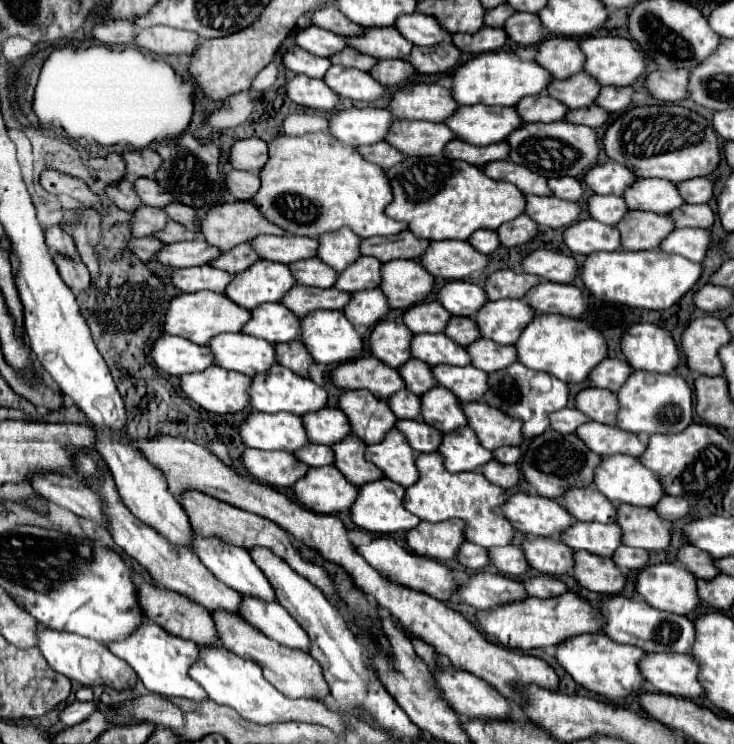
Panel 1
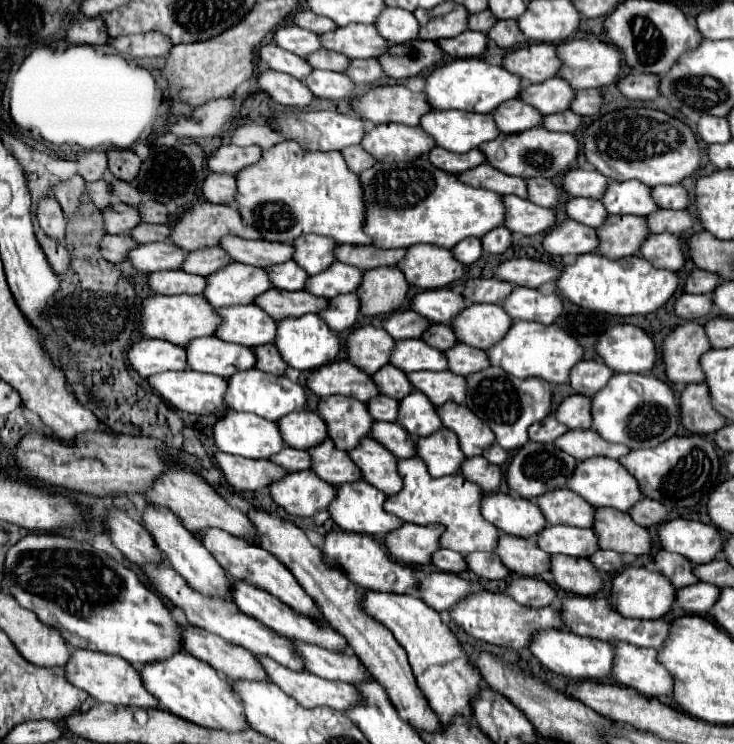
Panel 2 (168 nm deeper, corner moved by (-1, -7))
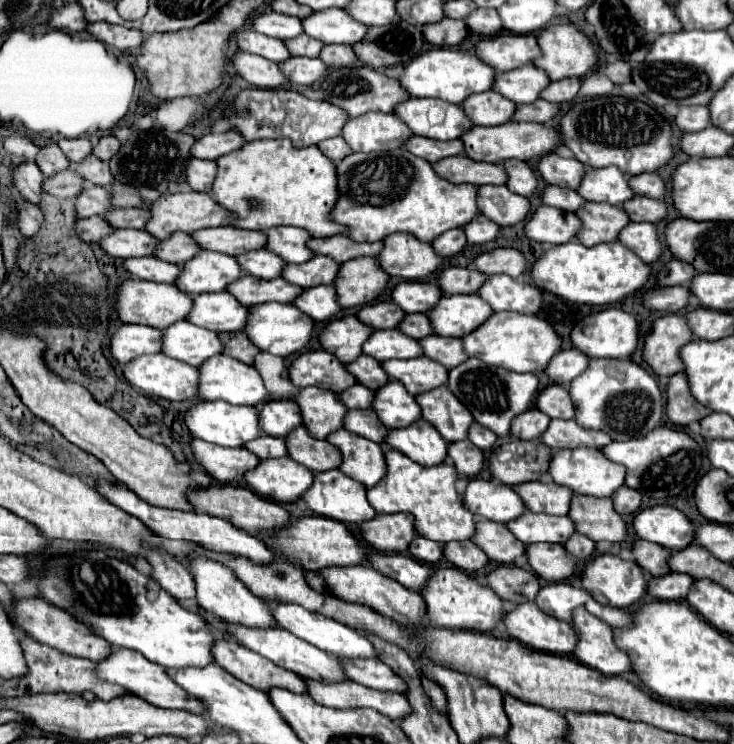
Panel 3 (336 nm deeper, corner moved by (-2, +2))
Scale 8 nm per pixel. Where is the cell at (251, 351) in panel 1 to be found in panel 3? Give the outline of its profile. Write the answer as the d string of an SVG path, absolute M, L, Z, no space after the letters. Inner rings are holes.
M186 320L170 324L162 330L162 354L182 360L192 366L200 366L214 354L222 352L222 342L216 332L198 328Z

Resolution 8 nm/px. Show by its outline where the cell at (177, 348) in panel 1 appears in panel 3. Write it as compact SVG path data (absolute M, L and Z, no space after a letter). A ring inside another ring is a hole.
M122 324L110 338L110 354L120 364L126 364L142 354L158 354L160 352L162 332L156 328Z

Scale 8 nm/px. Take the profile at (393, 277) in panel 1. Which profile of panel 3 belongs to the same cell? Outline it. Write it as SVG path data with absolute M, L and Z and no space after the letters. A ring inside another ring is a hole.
M374 258L348 260L346 264L340 264L338 280L334 280L338 304L342 304L342 308L370 304L382 294L386 282L388 274L382 272Z

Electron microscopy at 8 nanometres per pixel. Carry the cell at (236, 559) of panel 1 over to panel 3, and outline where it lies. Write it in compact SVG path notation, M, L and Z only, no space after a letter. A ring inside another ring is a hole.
M268 602L268 604L270 604L270 610L272 610L274 618L278 620L278 624L284 630L288 630L294 636L300 636L302 640L322 648L324 652L330 652L332 656L350 658L350 660L352 658L378 658L372 642L354 628L348 628L348 626L344 626L344 624L332 620L332 618L326 618L326 616L322 616L318 612L308 612L306 608L302 608L298 604L282 604L282 602Z

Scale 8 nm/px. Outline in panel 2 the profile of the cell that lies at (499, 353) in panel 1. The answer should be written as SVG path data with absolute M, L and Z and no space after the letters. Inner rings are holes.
M457 343L453 349L445 351L445 355L449 361L449 371L463 377L489 367L489 357L485 357L485 351L469 347L465 343Z

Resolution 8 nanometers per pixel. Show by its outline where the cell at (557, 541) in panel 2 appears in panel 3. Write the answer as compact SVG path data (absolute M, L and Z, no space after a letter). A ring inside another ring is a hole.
M524 512L518 520L506 524L510 532L526 546L534 542L566 542L574 534L574 524L568 516L546 516Z

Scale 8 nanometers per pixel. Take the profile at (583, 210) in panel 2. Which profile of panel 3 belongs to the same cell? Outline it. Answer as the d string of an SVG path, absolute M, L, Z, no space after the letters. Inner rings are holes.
M546 186L540 192L540 198L546 206L562 208L568 212L578 210L586 202L586 200L582 200L582 196L576 190L568 190L568 188L560 188L560 186Z

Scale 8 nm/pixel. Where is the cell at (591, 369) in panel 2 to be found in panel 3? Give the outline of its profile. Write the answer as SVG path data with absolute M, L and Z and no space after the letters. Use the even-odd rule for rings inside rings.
M570 348L570 350L558 352L558 356L554 356L554 360L550 360L550 364L546 366L544 372L550 378L550 382L566 386L586 370L586 364L588 364L588 356L584 356L576 348Z

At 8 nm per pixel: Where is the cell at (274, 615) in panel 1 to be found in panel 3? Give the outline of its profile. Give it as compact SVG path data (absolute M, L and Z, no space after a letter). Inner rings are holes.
M340 660L352 682L374 690L406 694L406 682L382 660Z

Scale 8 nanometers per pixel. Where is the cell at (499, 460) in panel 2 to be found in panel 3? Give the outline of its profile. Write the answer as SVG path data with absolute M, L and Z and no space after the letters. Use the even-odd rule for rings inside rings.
M472 422L470 430L468 430L468 440L474 446L478 446L480 450L490 450L494 446L494 442L496 442L496 434L490 432L488 428L482 428L482 424Z

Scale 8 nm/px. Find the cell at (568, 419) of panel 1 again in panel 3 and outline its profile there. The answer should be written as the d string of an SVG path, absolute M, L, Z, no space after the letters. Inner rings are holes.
M530 408L530 410L522 412L522 416L516 416L512 420L510 434L520 440L534 440L534 438L542 436L542 432L548 428L548 422L550 422L550 418L544 416L544 412Z

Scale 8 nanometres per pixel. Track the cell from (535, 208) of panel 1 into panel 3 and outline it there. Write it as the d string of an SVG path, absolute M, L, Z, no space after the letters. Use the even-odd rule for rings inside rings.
M478 186L478 208L498 226L514 226L530 214L530 202L506 186Z

